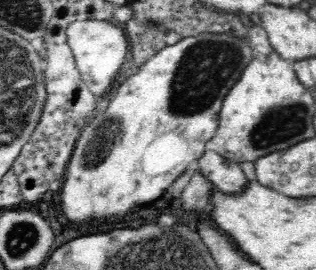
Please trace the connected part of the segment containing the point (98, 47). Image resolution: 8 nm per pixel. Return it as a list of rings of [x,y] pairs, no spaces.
[[[81,20],[69,25],[67,36],[75,55],[76,65],[89,91],[99,100],[108,96],[108,90],[113,80],[117,78],[121,66],[125,64],[125,58],[131,49],[124,24],[108,20]]]

